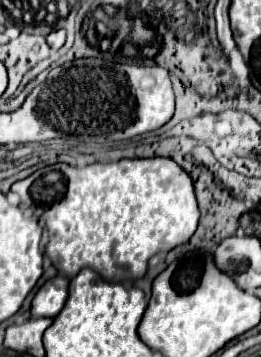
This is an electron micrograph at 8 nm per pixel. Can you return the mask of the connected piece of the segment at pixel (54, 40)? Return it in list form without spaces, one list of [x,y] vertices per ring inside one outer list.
[[[59,29],[59,31],[49,33],[49,35],[47,35],[47,43],[49,43],[49,47],[51,47],[53,51],[61,49],[61,47],[65,45],[65,29]]]

